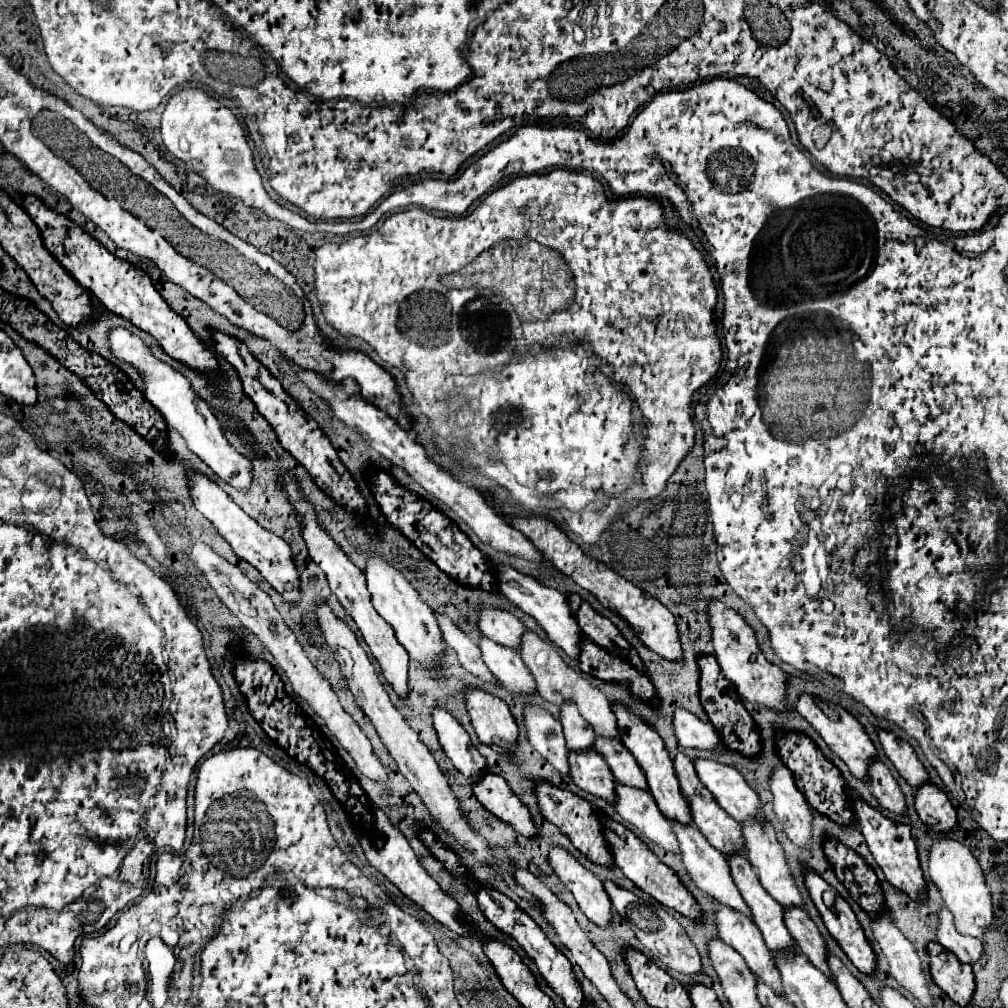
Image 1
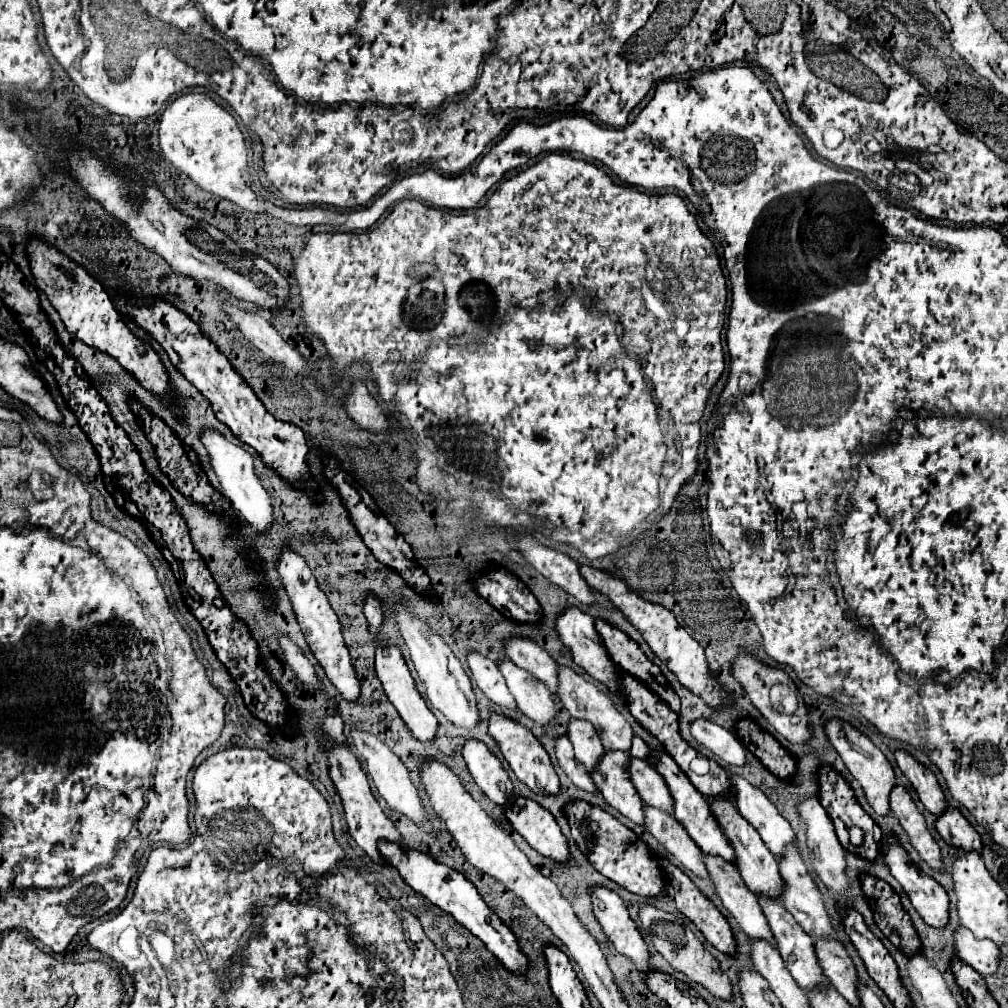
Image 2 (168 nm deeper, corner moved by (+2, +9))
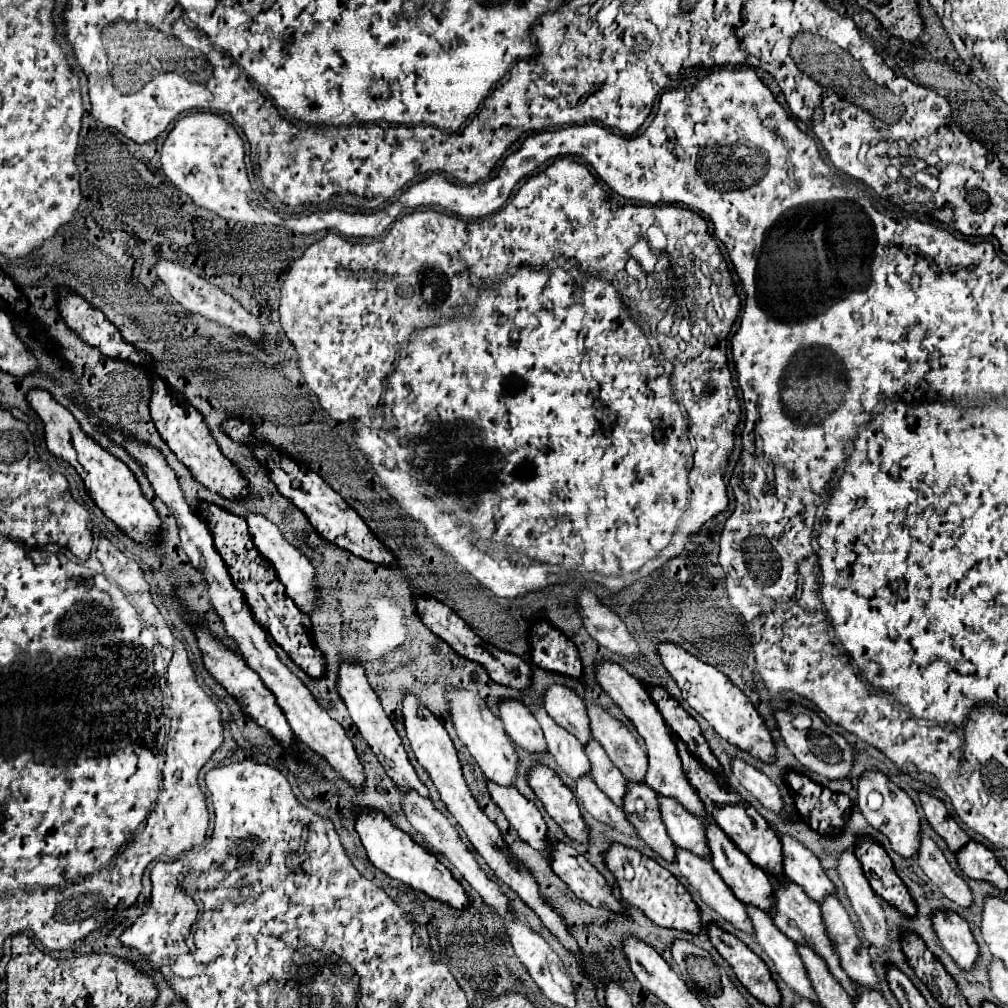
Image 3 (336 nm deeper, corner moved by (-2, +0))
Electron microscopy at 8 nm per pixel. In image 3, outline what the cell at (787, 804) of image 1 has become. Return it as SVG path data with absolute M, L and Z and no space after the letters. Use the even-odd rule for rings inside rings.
M848 850L838 858L838 874L840 874L840 880L844 882L852 908L858 914L858 920L864 928L864 938L870 944L874 944L882 950L888 950L890 948L888 924L886 924L886 916L882 910L880 898L870 888L866 876L864 876L862 864L854 856L854 852Z

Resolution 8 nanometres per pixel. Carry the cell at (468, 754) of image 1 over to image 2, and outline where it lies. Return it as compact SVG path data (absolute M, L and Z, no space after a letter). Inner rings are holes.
M468 739L462 745L462 757L468 765L470 775L474 777L476 785L498 805L506 805L514 793L512 781L504 771L502 763L488 751L482 741Z

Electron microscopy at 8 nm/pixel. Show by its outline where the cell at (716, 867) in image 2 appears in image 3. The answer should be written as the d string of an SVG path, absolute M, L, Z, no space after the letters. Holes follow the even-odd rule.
M748 908L748 916L754 926L754 938L764 948L764 952L772 958L780 978L804 1000L810 1000L814 1004L818 1002L818 996L812 988L812 982L808 978L808 972L804 968L804 962L798 954L798 948L788 936L778 932L778 928L772 924L770 916L764 916L760 908Z

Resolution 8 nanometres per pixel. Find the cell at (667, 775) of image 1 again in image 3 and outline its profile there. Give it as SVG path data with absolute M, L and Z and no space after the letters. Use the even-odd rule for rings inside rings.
M706 826L706 832L708 832L708 846L712 850L712 864L716 872L726 880L730 890L736 894L736 898L748 906L756 906L764 910L766 914L772 914L774 912L774 884L768 878L768 874L762 872L762 868L756 868L756 864L752 864L748 856L744 856L744 852L740 852L718 826L716 828Z

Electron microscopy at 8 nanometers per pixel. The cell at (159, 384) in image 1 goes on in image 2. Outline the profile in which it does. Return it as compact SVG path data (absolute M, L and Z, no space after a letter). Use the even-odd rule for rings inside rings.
M202 427L200 429L200 441L206 447L210 455L210 465L216 471L220 483L222 483L222 493L230 499L232 507L240 511L240 515L256 529L256 531L266 531L272 525L272 505L268 499L268 493L260 485L260 479L254 473L254 459L248 451L244 451L238 443L228 441L218 429L214 427Z

